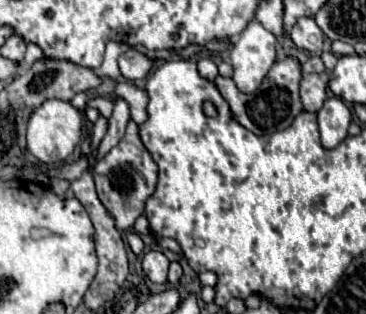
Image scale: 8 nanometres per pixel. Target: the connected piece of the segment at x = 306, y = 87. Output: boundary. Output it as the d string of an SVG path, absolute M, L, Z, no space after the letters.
M314 73L304 75L300 81L300 101L306 111L320 111L326 101L326 87L328 87L328 73Z

